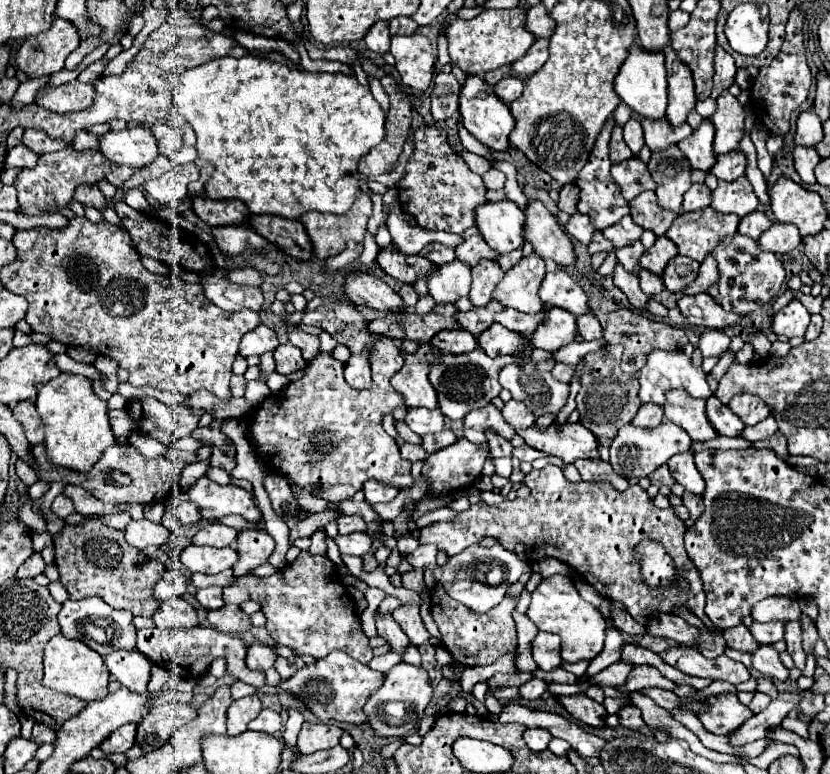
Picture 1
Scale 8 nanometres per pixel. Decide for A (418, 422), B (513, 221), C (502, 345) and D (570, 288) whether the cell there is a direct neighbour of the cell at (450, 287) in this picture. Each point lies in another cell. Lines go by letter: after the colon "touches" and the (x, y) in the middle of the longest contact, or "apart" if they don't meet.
A: apart
B: apart
C: apart
D: apart

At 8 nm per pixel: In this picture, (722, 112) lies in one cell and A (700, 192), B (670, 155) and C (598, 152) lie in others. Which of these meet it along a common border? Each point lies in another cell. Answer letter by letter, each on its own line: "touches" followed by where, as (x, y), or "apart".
A: apart
B: apart
C: apart

